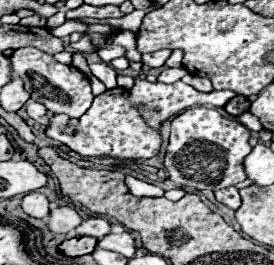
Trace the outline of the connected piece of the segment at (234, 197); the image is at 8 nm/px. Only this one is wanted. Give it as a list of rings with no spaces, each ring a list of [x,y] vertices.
[[[236,187],[218,189],[214,195],[216,195],[216,199],[218,199],[220,203],[224,203],[226,207],[230,207],[230,209],[234,209],[234,211],[240,207],[240,193],[238,193]]]

